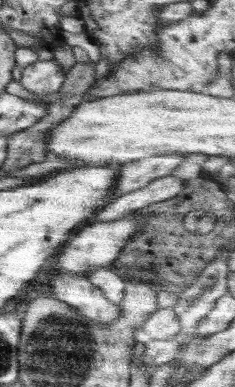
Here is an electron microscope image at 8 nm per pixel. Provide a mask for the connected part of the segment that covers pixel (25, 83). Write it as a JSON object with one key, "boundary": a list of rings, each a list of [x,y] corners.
{"boundary":[[[53,58],[47,61],[38,60],[28,64],[22,70],[20,85],[26,89],[26,93],[34,94],[36,97],[55,94],[64,84],[66,73]]]}

